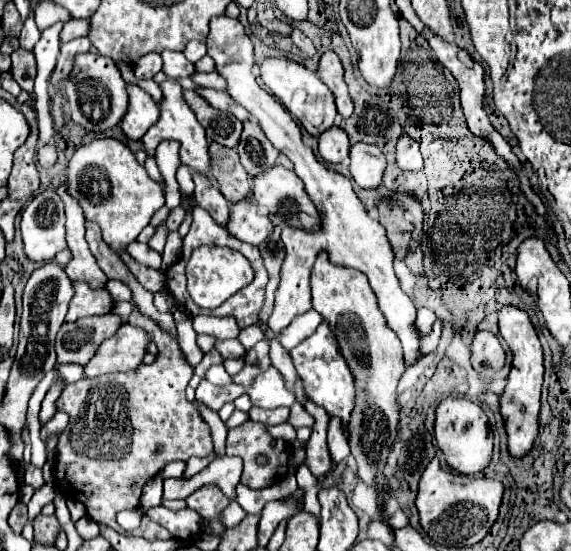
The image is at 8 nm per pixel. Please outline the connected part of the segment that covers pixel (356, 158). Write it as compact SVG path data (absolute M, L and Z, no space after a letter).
M357 142L351 146L349 158L351 158L349 164L351 176L359 186L375 188L381 182L385 170L385 156L377 146Z

